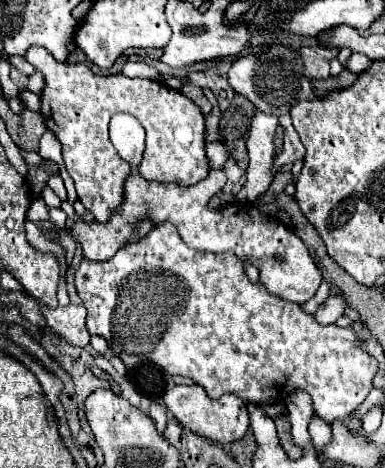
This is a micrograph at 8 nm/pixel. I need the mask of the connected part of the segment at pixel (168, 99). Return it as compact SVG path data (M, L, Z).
M43 47L29 49L31 63L45 77L41 93L41 113L45 125L63 145L65 169L75 181L77 197L95 221L109 221L113 207L121 203L123 181L131 165L121 159L109 139L109 119L113 113L131 113L147 131L147 145L139 163L139 173L149 181L177 181L193 185L207 177L209 161L205 157L205 121L199 107L183 93L167 89L149 79L129 79L117 75L97 75L87 65L59 63Z

